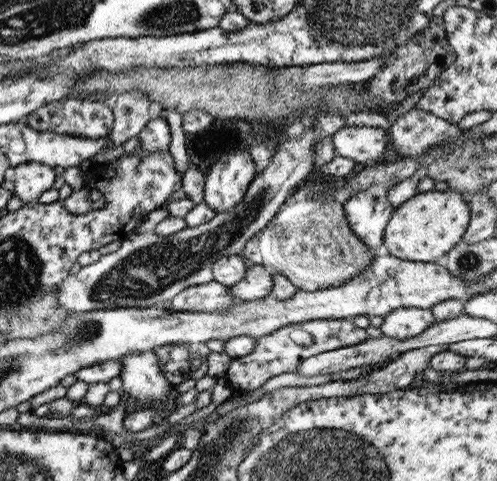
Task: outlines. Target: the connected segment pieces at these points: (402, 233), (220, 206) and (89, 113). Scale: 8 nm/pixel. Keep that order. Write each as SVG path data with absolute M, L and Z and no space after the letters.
M451 188L415 193L391 211L384 228L382 244L389 255L395 258L411 262L433 262L459 242L469 217L470 210L462 194Z
M231 149L209 166L204 175L202 201L215 213L228 211L243 198L254 172L248 151Z
M60 98L45 104L27 114L23 119L26 126L37 130L37 132L49 132L61 134L69 137L82 137L97 140L105 138L111 132L111 126L114 122L111 105L101 100L97 102L89 100L79 100L78 98Z

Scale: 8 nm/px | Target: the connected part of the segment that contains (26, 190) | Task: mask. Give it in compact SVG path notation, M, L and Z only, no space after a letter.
M24 162L13 167L12 194L20 198L24 204L37 199L45 190L53 186L54 169L38 162Z

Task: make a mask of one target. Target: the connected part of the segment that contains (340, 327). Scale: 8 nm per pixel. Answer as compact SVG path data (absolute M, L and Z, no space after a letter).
M351 318L315 319L292 325L282 326L277 330L254 340L249 354L232 358L225 370L224 380L237 386L236 392L252 391L259 388L272 376L283 372L294 372L302 360L338 348L359 344L368 338L365 329L357 328Z

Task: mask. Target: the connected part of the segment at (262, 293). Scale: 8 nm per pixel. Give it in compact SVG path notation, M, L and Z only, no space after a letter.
M248 264L244 273L237 284L228 287L228 294L238 300L252 301L267 297L273 285L273 271L261 265Z

